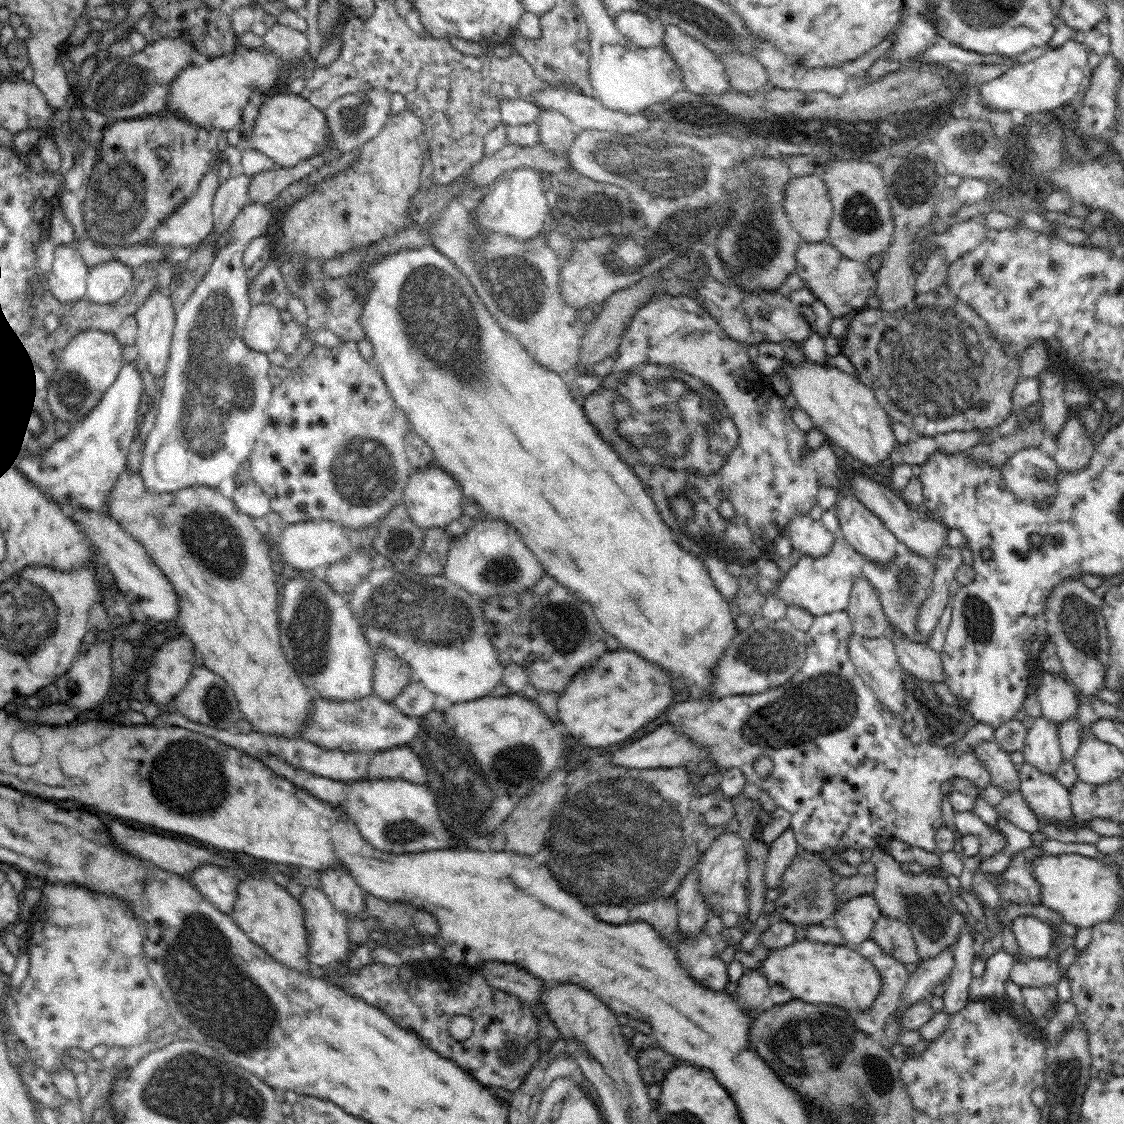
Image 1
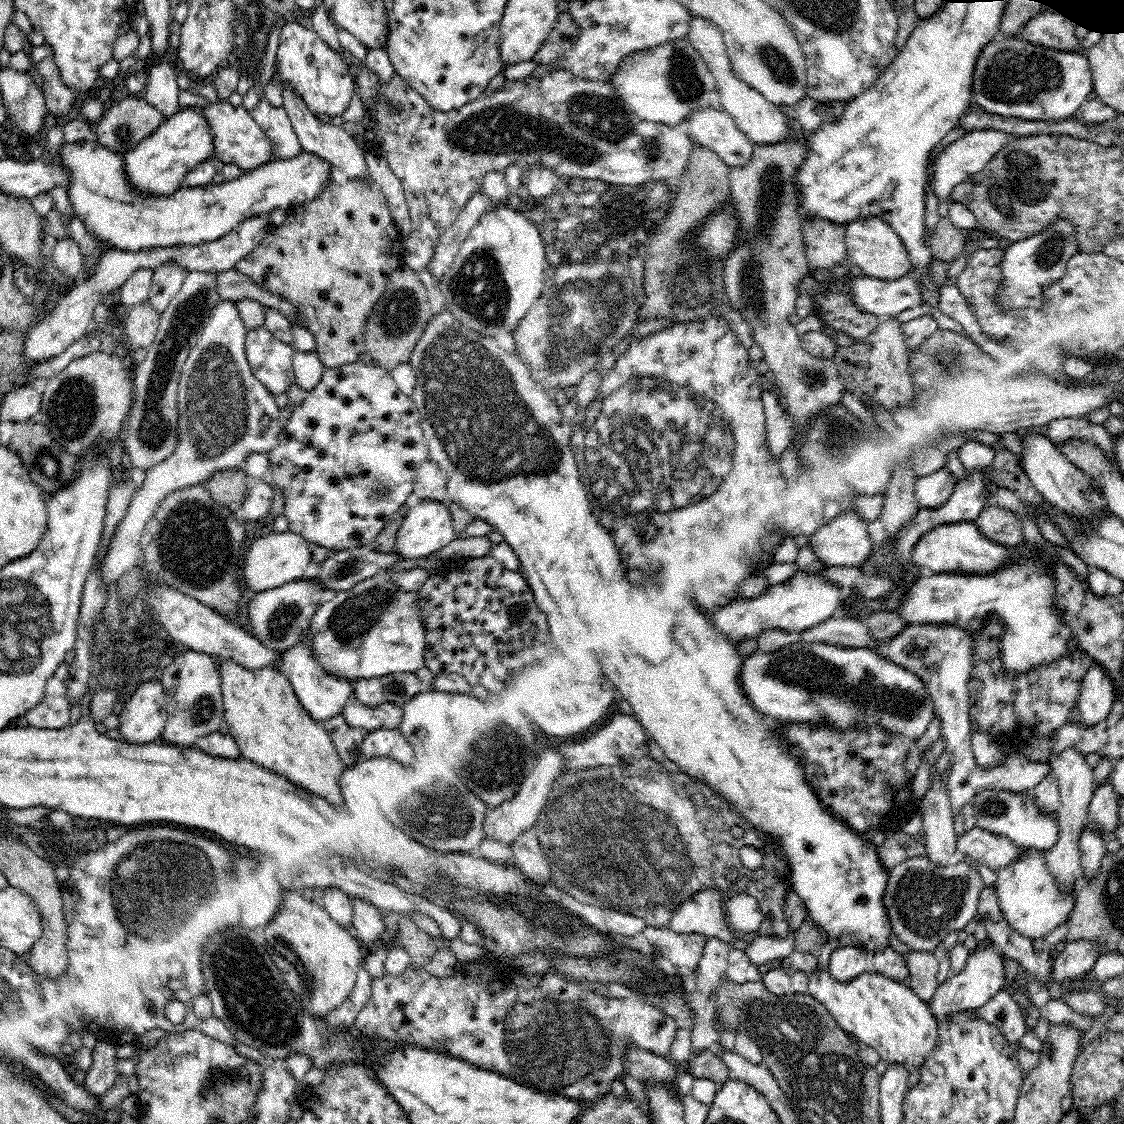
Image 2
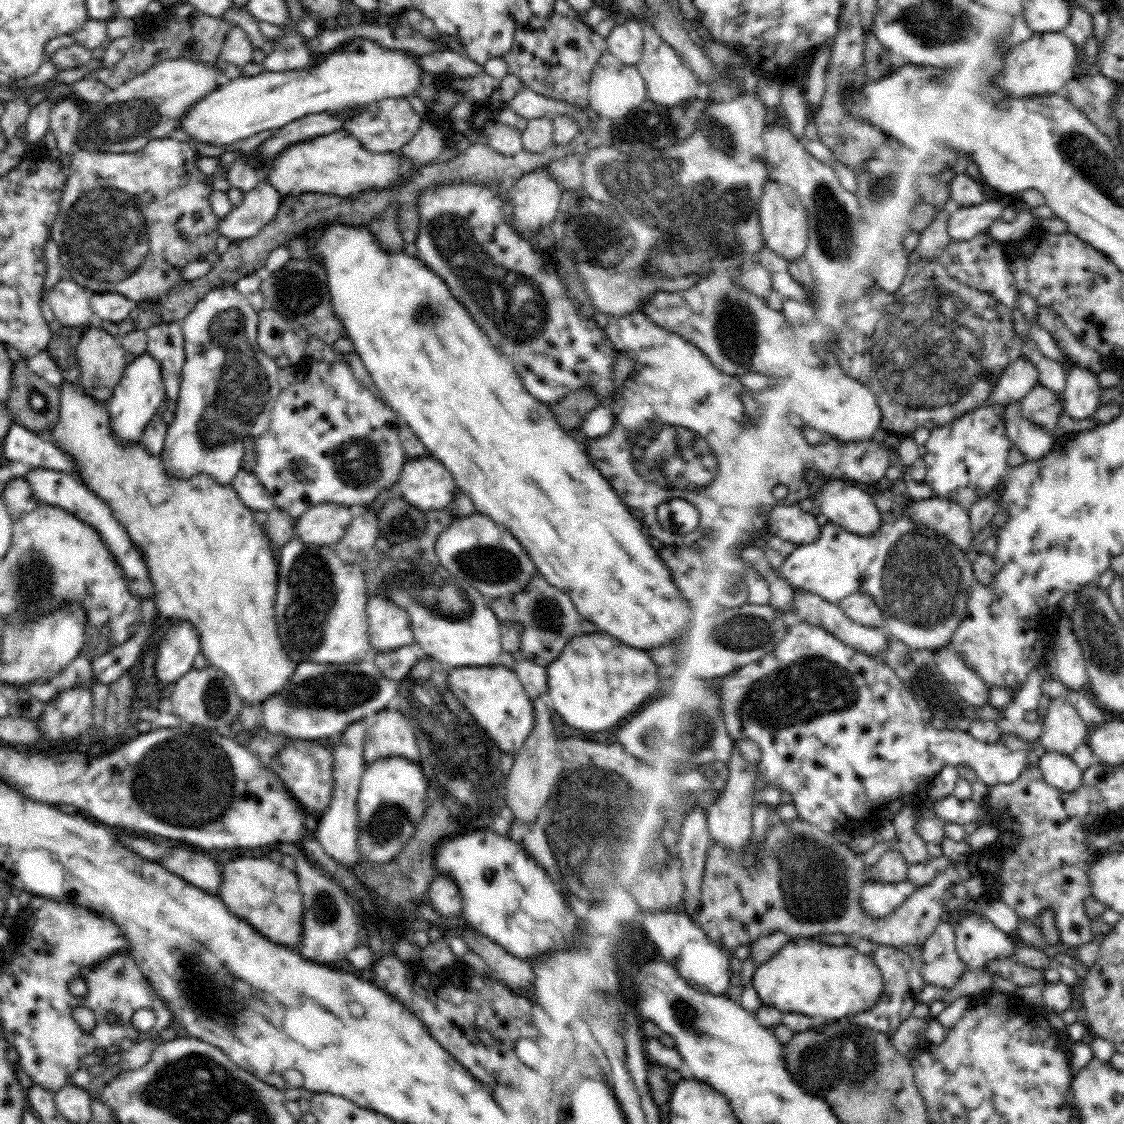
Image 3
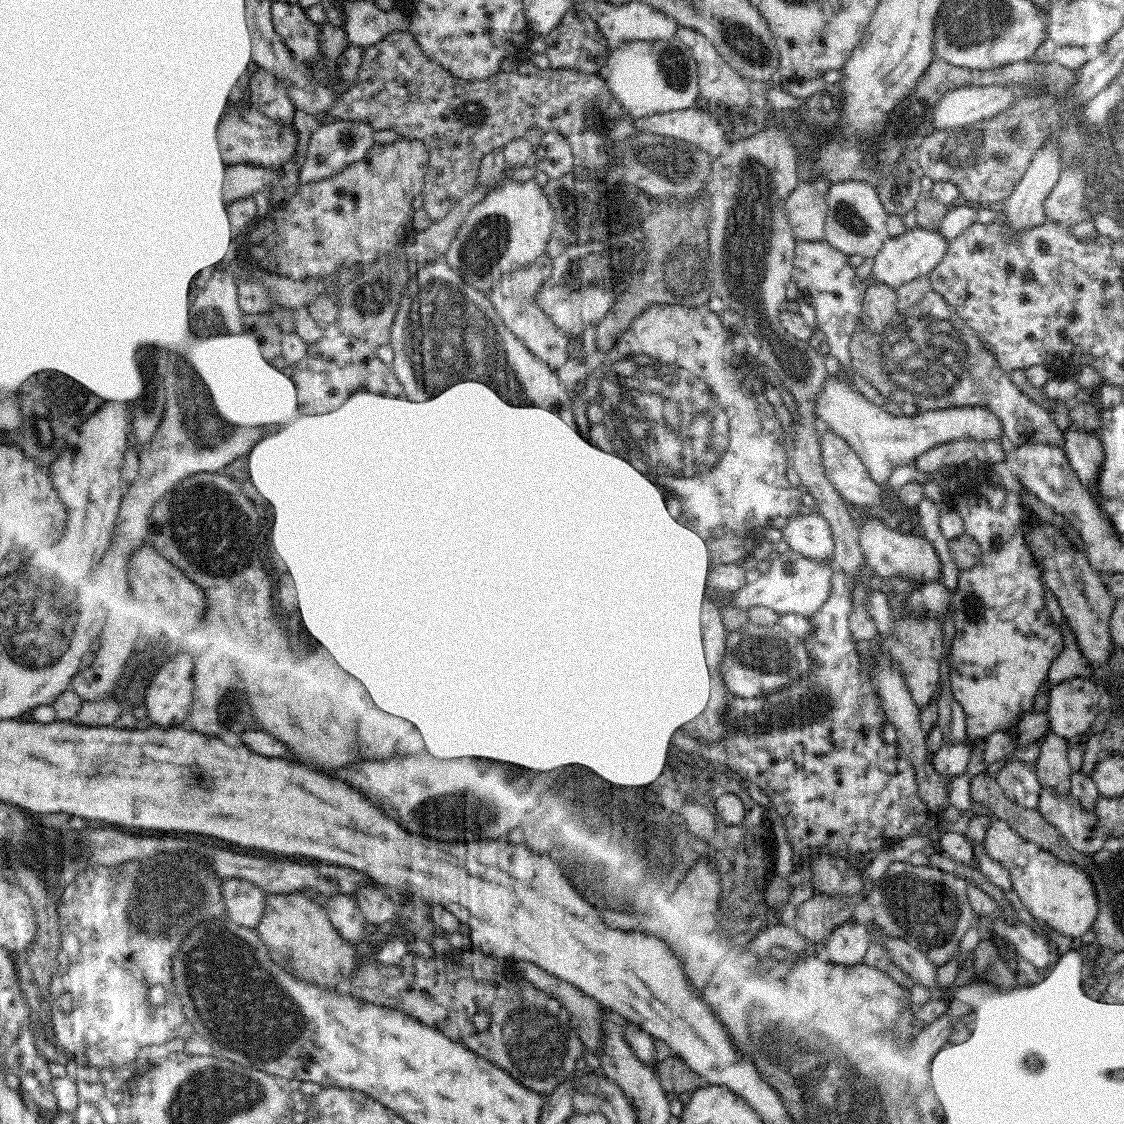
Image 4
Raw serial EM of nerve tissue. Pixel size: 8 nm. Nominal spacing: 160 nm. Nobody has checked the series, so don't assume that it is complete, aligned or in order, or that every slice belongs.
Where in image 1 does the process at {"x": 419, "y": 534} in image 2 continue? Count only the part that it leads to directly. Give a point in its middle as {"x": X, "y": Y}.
{"x": 433, "y": 498}

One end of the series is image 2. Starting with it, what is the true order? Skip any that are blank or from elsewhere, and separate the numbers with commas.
2, 4, 1, 3

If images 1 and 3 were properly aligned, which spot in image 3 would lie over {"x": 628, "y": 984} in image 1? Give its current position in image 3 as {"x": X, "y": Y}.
{"x": 646, "y": 998}

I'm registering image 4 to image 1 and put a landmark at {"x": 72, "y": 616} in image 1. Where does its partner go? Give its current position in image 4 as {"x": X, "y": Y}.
{"x": 86, "y": 615}

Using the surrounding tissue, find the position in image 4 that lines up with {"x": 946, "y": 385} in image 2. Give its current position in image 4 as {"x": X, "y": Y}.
{"x": 928, "y": 381}

